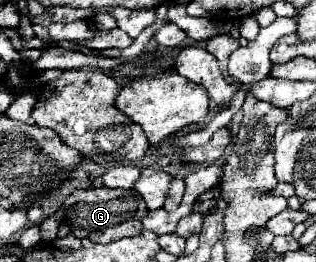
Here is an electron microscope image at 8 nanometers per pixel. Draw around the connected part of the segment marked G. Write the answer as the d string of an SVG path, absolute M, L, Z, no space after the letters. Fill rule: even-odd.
M107 187L79 189L79 191L71 193L65 199L65 203L61 205L61 209L41 225L41 235L43 235L45 243L53 241L57 235L57 227L61 223L65 223L71 227L73 235L79 239L93 239L93 243L111 243L111 241L117 241L121 237L137 235L143 229L141 219L145 217L145 213L147 213L145 201L141 199L141 195L137 195L135 189L127 189L127 191L107 189ZM125 197L129 197L129 199L125 199Z

